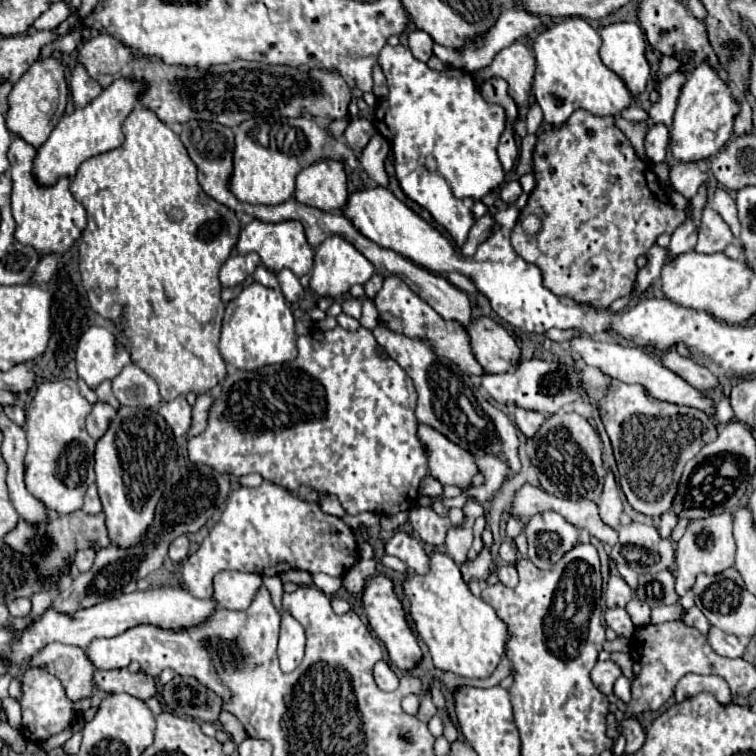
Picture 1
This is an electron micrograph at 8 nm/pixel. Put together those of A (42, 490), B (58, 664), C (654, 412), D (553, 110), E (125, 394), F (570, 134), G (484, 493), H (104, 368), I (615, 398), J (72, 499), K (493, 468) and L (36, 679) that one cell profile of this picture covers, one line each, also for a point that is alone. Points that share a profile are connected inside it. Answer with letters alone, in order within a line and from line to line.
A J
B
C I
D
E
F
G K
H
L

